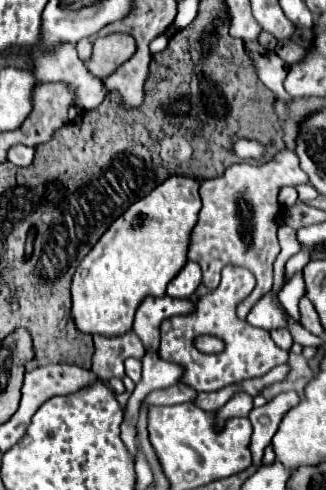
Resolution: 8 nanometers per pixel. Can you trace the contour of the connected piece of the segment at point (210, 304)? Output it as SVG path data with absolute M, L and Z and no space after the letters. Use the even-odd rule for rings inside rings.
M226 266L222 270L220 286L198 298L194 304L194 312L184 316L172 316L162 324L162 340L158 354L162 360L178 364L184 368L180 378L182 384L188 384L196 392L216 392L224 386L238 384L250 378L264 376L270 368L288 362L288 352L278 348L270 336L270 332L262 328L254 328L244 320L238 320L236 306L250 296L256 286L256 278L250 270L240 266ZM198 336L216 336L224 342L224 350L220 354L206 354L194 346Z

